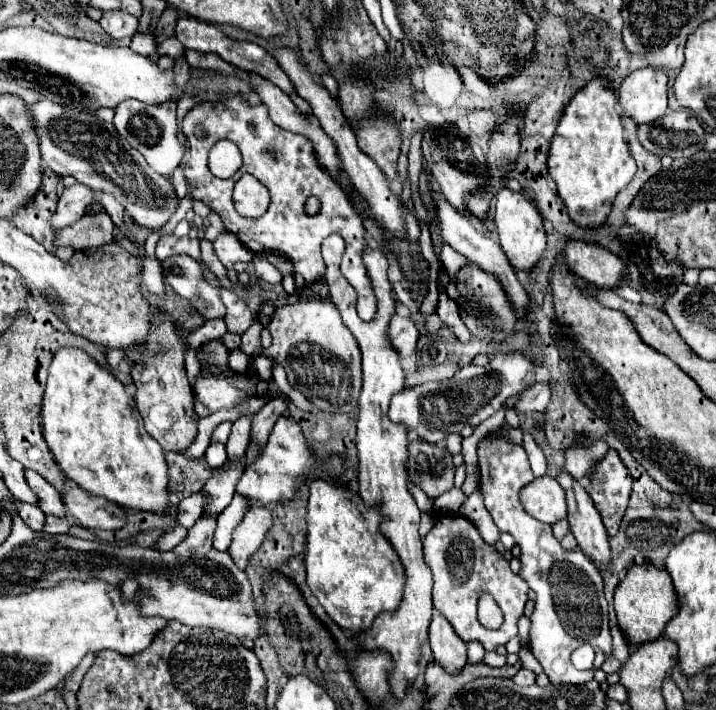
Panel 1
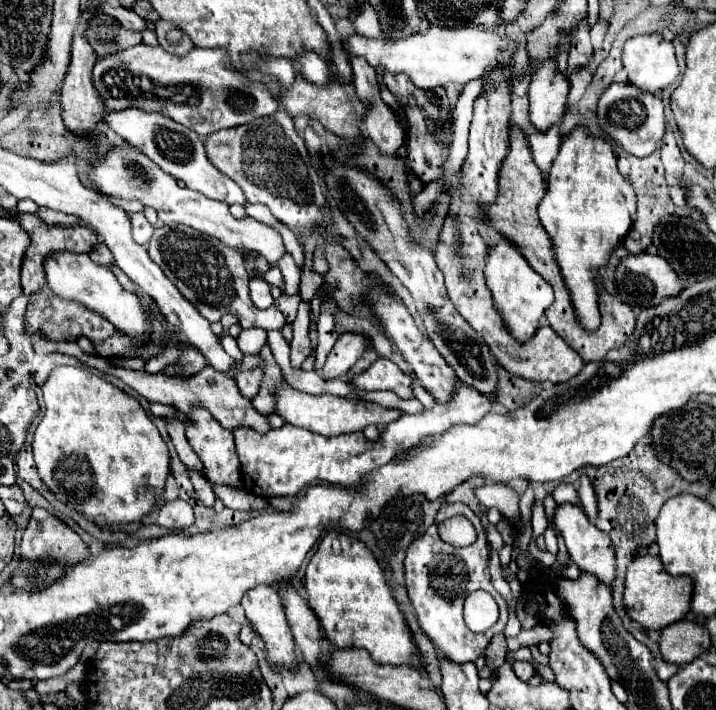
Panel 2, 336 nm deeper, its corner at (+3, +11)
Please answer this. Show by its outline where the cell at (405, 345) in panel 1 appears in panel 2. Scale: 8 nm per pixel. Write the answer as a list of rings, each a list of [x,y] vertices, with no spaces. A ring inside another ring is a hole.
[[[341,332],[333,350],[327,356],[327,362],[323,366],[325,378],[341,378],[347,374],[347,370],[365,354],[371,340],[365,334],[351,334]]]

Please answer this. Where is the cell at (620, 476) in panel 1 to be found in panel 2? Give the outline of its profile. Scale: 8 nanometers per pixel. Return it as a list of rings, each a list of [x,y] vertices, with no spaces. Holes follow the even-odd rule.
[[[583,474],[583,476],[579,478],[577,494],[579,494],[579,502],[581,502],[587,518],[589,518],[591,522],[595,522],[595,518],[597,518],[597,494],[595,494],[595,488],[593,488],[589,476]]]

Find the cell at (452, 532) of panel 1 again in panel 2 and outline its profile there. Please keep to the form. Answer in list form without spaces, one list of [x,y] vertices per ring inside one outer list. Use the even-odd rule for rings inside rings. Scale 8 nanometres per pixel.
[[[461,502],[443,504],[437,512],[437,520],[417,540],[413,540],[409,544],[407,556],[405,556],[405,586],[409,592],[409,600],[415,606],[415,612],[417,612],[417,618],[419,618],[423,632],[437,644],[441,654],[453,662],[461,664],[461,662],[477,660],[485,652],[489,640],[497,632],[503,632],[503,628],[507,624],[507,604],[495,592],[495,588],[491,584],[487,534],[485,534],[485,528],[483,528],[479,516],[467,504],[461,504]],[[455,514],[463,514],[473,522],[473,526],[477,530],[477,542],[473,546],[455,548],[455,546],[441,540],[437,526]],[[475,590],[485,590],[485,592],[493,594],[493,598],[499,604],[499,612],[501,612],[497,624],[489,632],[483,632],[483,634],[471,632],[463,620],[463,602],[465,602],[467,594],[475,592]]]

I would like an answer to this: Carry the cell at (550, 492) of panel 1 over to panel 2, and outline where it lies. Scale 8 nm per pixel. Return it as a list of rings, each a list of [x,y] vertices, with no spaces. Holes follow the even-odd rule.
[[[569,502],[557,504],[555,514],[553,514],[553,524],[559,528],[559,532],[561,532],[563,540],[565,540],[567,552],[573,558],[573,562],[581,568],[581,572],[595,574],[605,584],[611,584],[615,580],[615,552],[611,548],[611,540],[609,540],[609,536],[605,536],[605,532],[597,530],[587,520],[581,506],[569,504]]]

